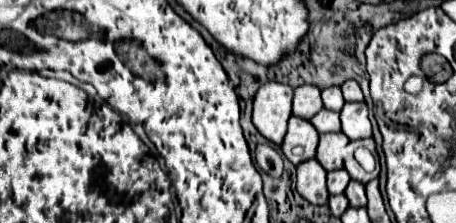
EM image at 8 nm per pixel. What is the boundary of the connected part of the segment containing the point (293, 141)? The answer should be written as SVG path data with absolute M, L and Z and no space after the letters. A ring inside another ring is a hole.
M292 115L288 119L288 131L286 131L284 141L282 141L282 153L286 155L286 159L292 165L298 165L298 163L302 163L306 159L312 159L314 153L316 153L316 145L318 145L318 131L314 129L314 125L310 121L306 121L306 119L300 119L300 117ZM296 145L304 147L302 155L294 155L290 151Z

